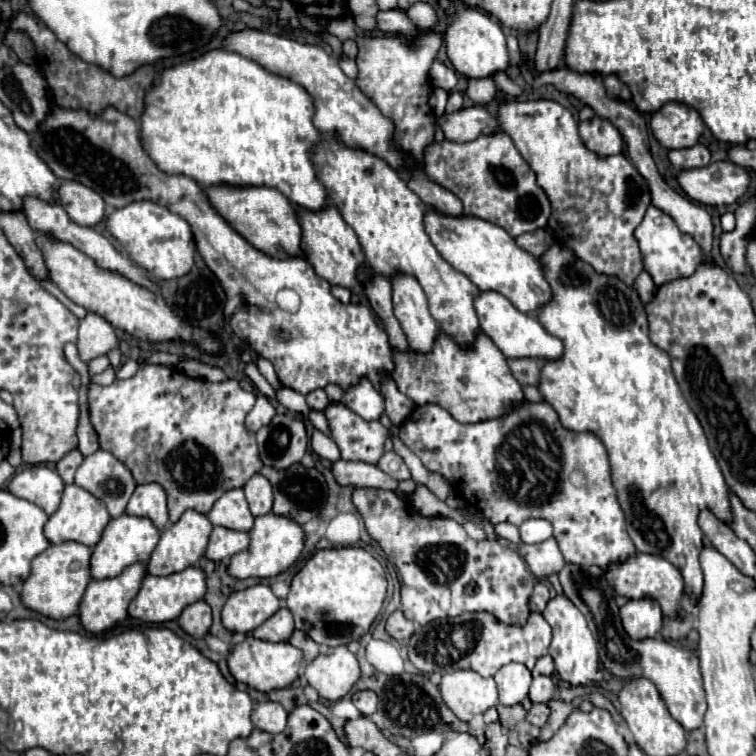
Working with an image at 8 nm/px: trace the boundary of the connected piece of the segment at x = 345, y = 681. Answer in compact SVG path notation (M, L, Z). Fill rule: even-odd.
M338 646L318 654L318 658L306 666L304 676L322 698L340 700L358 682L360 666L348 646Z

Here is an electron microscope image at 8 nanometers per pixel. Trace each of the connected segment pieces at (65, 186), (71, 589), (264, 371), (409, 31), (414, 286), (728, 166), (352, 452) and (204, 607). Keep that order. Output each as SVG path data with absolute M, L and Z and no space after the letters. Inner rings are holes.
M62 182L58 198L72 222L80 222L80 226L96 226L104 218L104 200L80 182Z
M64 542L58 546L50 546L44 554L36 556L32 560L32 574L24 582L24 590L22 590L24 606L56 620L76 614L84 590L92 578L90 558L92 558L92 548L80 542Z
M258 358L258 360L256 360L256 366L258 366L260 374L262 374L270 384L272 384L274 390L278 390L278 388L282 386L280 380L278 380L278 376L276 376L276 372L274 372L274 366L272 366L270 360L266 360L266 358Z
M386 10L386 12L378 12L376 14L376 26L386 32L386 34L392 34L392 32L398 32L400 36L412 40L420 34L418 26L410 22L410 18L400 12L400 10Z
M394 274L392 282L392 300L394 316L398 318L410 348L418 352L428 352L438 338L438 322L428 310L428 300L418 280L410 274Z
M722 160L712 162L704 168L684 170L678 176L682 190L700 204L720 206L720 204L734 204L738 202L752 184L752 174L736 166L734 162Z
M330 402L322 414L328 420L330 438L338 444L344 460L376 464L384 454L388 430L380 422L366 422L342 402Z
M200 600L192 606L186 606L178 618L178 624L184 632L188 632L194 638L204 638L212 626L212 610L210 606Z

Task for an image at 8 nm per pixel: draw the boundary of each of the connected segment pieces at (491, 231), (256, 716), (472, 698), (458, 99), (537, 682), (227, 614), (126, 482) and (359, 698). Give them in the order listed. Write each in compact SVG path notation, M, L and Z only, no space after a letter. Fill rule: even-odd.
M434 208L424 214L426 232L442 254L442 258L452 264L458 272L466 274L472 284L480 290L496 290L504 294L520 312L534 314L542 304L550 300L550 286L544 280L538 258L520 250L514 238L500 226L472 216L446 216Z
M258 702L252 710L252 724L264 732L282 732L286 728L288 712L278 702Z
M454 670L444 674L440 694L446 706L464 722L498 704L494 678L484 678L474 670Z
M454 90L454 92L449 94L445 113L450 114L450 112L456 112L463 107L463 95L460 92ZM456 104L456 106L454 106Z
M536 676L530 686L530 700L534 704L550 702L554 696L554 682L550 676Z
M256 584L246 590L230 594L222 608L222 624L230 632L252 632L266 622L278 608L280 600L274 596L270 586Z
M102 448L84 458L80 470L76 470L76 484L102 500L112 518L124 514L136 488L130 470Z
M362 690L362 692L356 692L352 696L352 702L358 706L358 710L364 714L364 716L370 716L376 712L376 706L378 706L378 696L372 692L372 690Z

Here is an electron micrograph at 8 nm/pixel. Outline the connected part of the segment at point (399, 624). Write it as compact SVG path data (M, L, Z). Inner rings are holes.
M402 610L392 612L390 618L388 618L388 622L386 622L386 632L388 632L394 640L398 640L398 642L406 642L406 640L414 634L414 630L416 630L416 624L414 624L412 620L408 620L408 618L402 614Z

